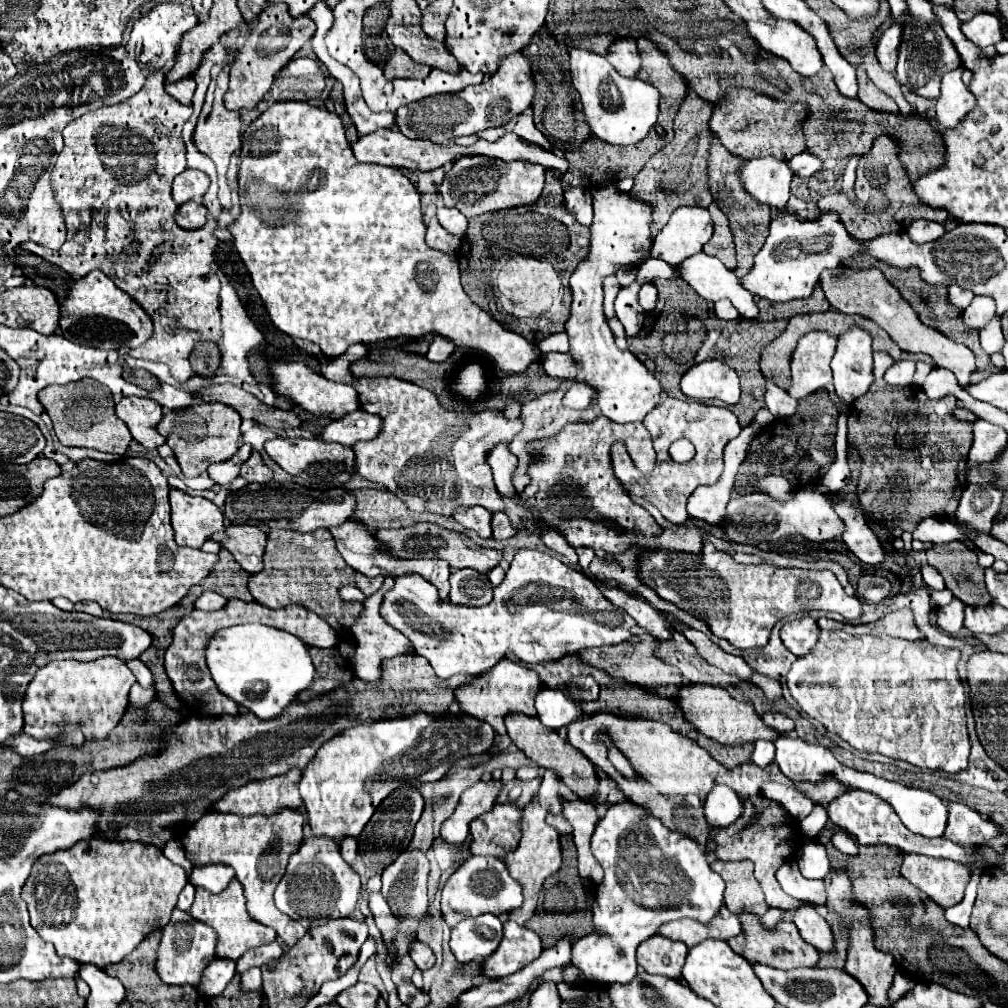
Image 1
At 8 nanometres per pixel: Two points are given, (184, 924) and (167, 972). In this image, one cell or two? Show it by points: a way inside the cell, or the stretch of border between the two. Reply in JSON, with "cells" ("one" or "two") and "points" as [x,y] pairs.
{"cells":"one","points":[[167,945]]}

